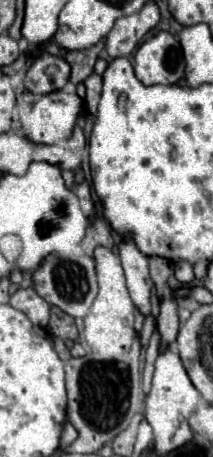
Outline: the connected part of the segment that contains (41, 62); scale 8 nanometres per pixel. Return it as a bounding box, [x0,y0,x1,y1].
[24,54,70,96]

